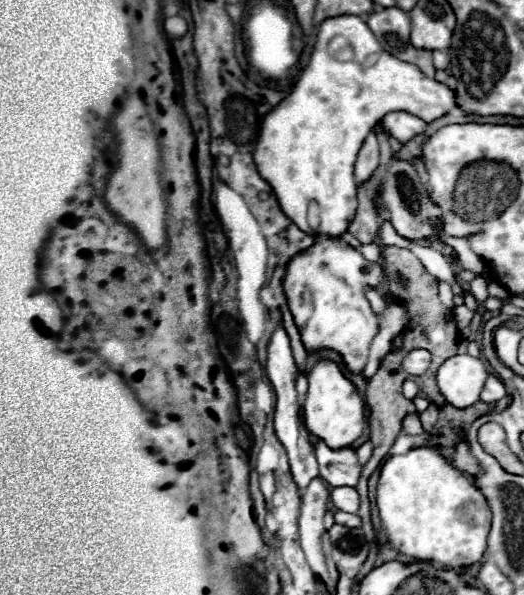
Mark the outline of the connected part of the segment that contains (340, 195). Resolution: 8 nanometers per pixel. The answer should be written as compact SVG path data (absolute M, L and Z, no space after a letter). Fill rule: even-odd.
M359 16L327 18L317 34L317 44L311 60L291 94L264 116L253 151L257 172L273 188L283 214L293 220L299 230L315 236L341 236L347 232L349 222L357 210L357 182L353 178L353 162L373 126L391 110L403 110L419 116L425 122L433 122L447 114L455 106L455 92L445 84L427 78L417 66L401 62L381 48L375 34ZM315 202L319 206L319 226L313 232L307 222L307 208Z

